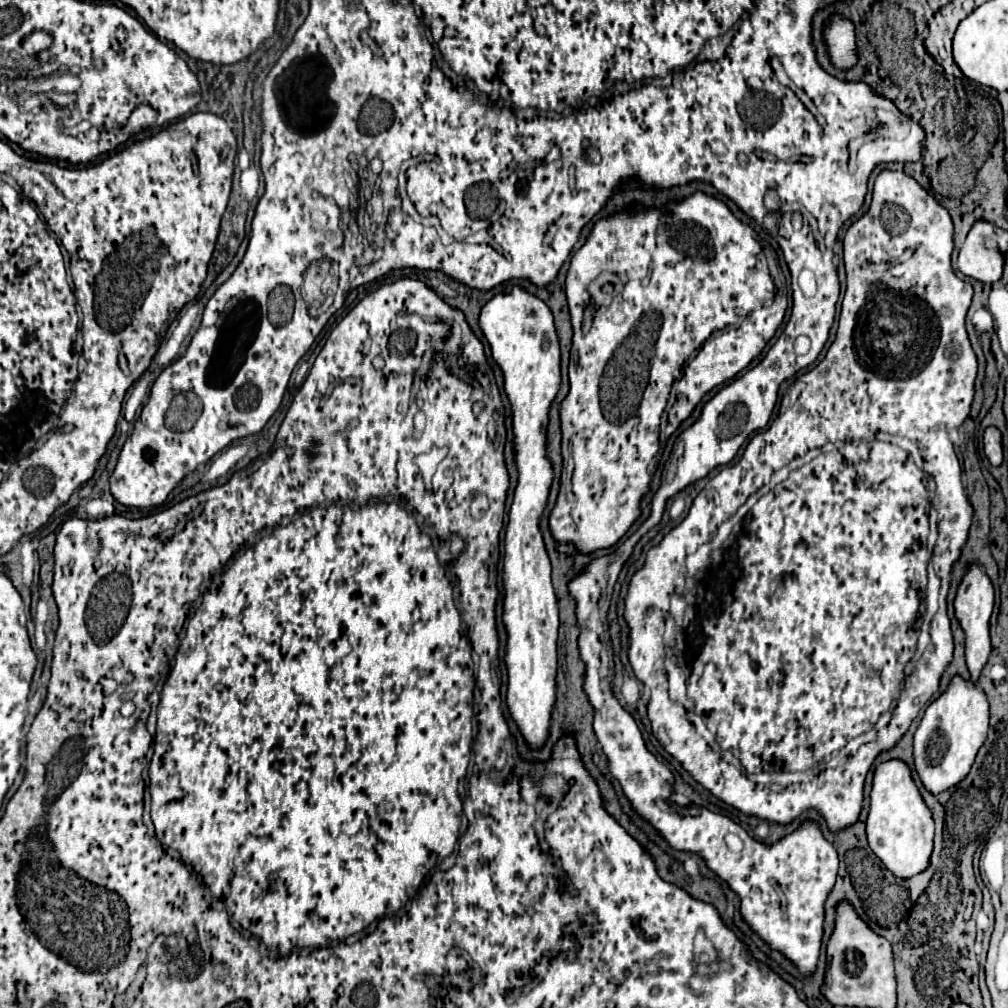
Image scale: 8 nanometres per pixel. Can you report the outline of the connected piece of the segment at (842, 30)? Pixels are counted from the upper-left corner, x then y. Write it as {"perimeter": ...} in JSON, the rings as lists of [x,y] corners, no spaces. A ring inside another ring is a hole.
{"perimeter":[[[832,15],[832,19],[826,23],[824,39],[828,43],[832,63],[838,69],[846,71],[856,63],[856,41],[852,21],[842,19],[840,15]]]}

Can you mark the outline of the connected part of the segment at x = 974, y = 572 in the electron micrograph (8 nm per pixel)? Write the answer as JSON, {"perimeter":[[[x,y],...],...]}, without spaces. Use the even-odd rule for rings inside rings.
{"perimeter":[[[972,565],[970,571],[966,573],[966,577],[962,579],[956,599],[954,599],[954,607],[956,607],[956,617],[966,633],[966,665],[970,671],[970,681],[974,685],[978,685],[980,673],[992,653],[992,645],[990,645],[990,615],[994,611],[994,587],[990,583],[990,579],[986,577],[986,573],[980,569],[980,565]]]}

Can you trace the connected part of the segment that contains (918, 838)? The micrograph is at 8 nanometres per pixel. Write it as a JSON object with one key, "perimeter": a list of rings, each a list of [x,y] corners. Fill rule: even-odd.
{"perimeter":[[[894,759],[880,763],[876,767],[874,785],[870,793],[870,813],[866,821],[866,833],[874,855],[896,877],[910,879],[930,867],[930,855],[934,849],[934,819],[906,763]]]}

